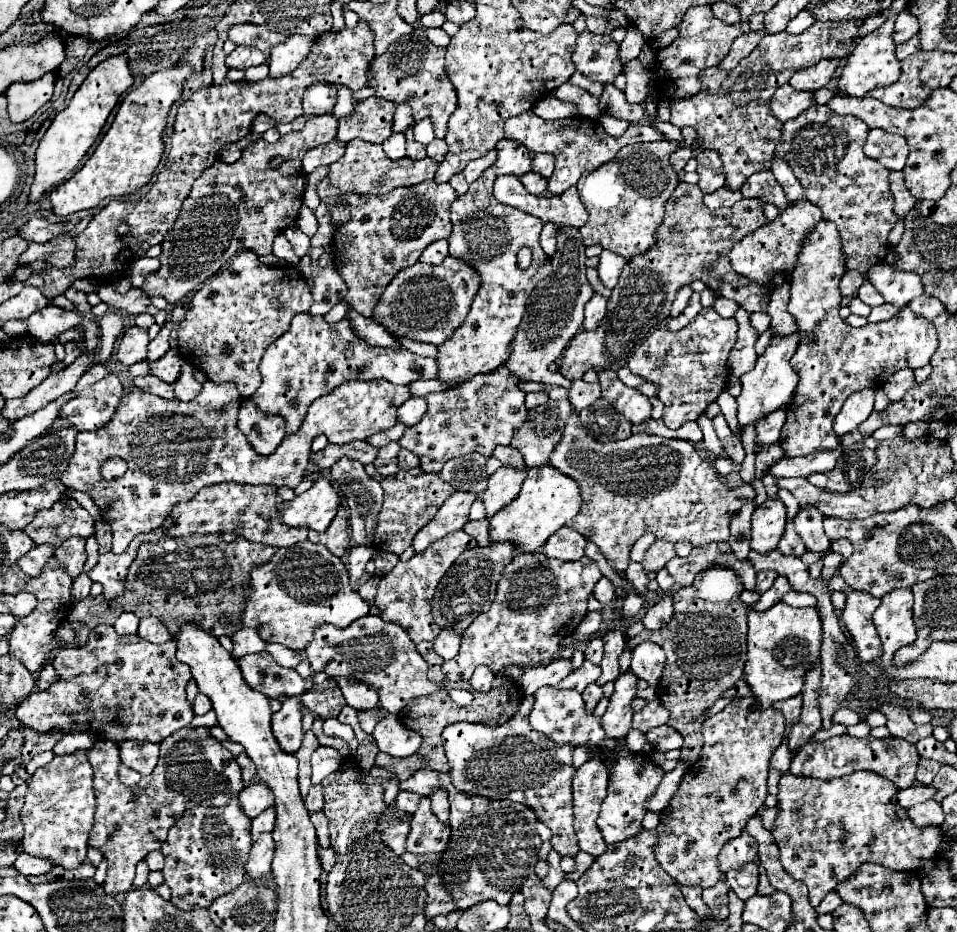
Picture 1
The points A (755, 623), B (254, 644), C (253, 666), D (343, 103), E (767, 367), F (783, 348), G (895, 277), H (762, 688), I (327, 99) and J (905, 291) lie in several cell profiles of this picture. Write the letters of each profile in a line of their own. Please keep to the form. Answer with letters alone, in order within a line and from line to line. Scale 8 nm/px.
A H
B
C
D
E F
G J
I

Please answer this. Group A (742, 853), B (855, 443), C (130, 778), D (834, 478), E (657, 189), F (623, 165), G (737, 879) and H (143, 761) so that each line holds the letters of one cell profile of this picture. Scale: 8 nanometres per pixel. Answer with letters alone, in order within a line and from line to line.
A
B D
C
E F
G
H

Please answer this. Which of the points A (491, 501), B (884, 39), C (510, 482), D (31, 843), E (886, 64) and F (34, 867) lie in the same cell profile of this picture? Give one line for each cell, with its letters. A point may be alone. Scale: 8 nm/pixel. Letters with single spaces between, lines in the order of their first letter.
A C
B E
D
F

